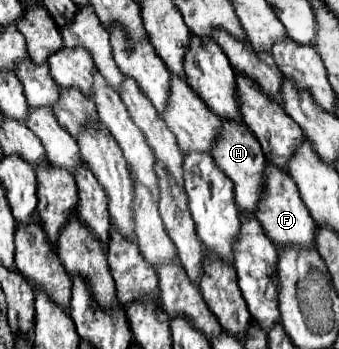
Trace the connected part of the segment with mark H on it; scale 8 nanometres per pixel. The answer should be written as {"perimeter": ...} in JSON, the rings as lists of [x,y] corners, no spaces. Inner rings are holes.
{"perimeter":[[[223,121],[223,125],[225,125],[225,133],[221,133],[221,141],[217,141],[217,149],[213,149],[213,159],[219,165],[219,169],[235,183],[237,207],[241,211],[253,213],[257,207],[257,199],[263,193],[265,155],[261,153],[259,141],[245,125],[229,125],[229,121]]]}

